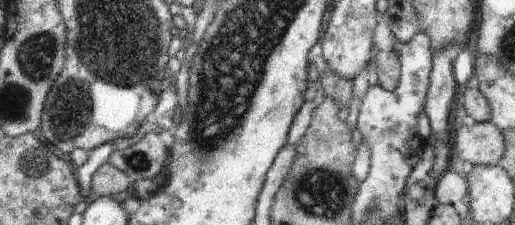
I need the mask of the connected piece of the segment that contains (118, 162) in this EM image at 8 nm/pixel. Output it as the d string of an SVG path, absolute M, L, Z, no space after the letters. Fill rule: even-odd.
M150 132L132 146L113 151L107 162L134 182L157 177L163 171L168 156L169 149L165 147L159 133Z

